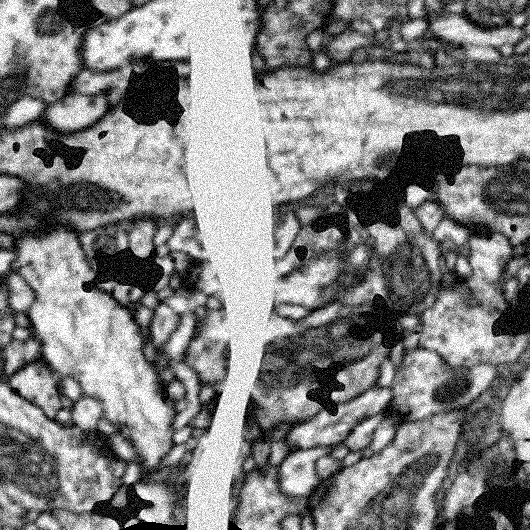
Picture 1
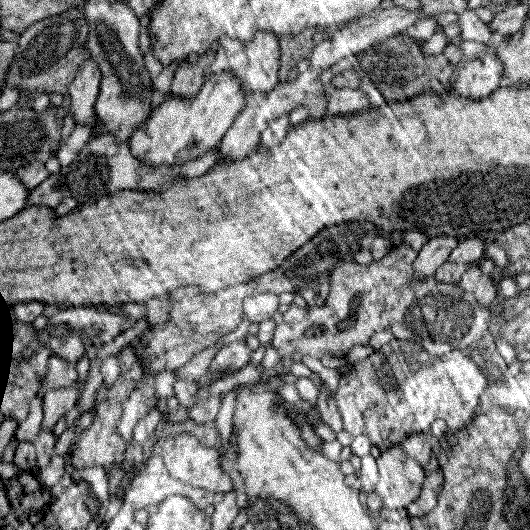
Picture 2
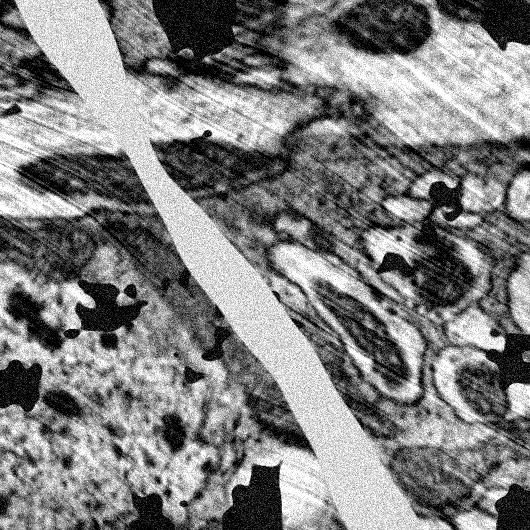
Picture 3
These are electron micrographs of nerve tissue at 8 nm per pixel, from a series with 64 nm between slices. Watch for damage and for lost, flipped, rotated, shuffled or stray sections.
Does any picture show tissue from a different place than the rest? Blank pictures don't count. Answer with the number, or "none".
3

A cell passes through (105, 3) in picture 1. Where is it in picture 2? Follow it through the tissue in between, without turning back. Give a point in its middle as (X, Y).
(188, 80)

